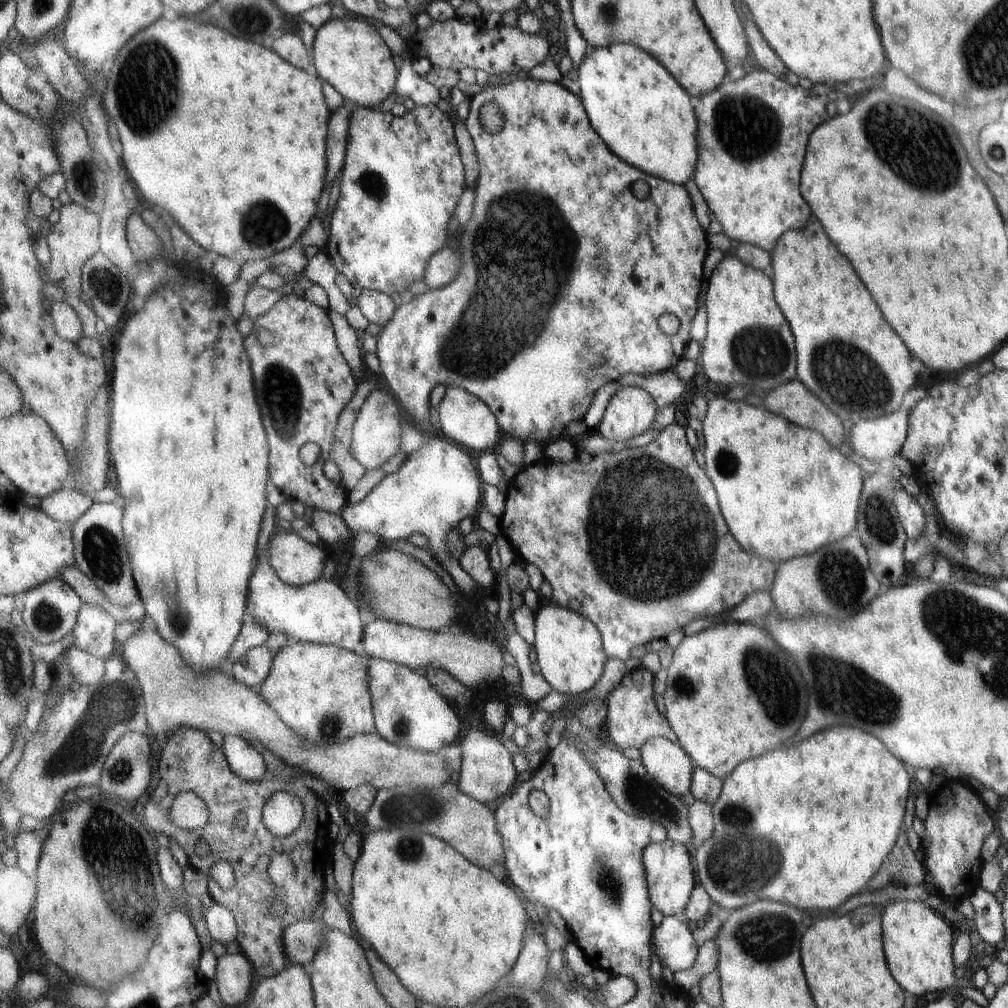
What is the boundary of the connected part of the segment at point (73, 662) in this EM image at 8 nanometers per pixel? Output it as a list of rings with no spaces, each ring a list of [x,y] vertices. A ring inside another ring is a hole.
[[[73,648],[66,653],[66,663],[82,685],[103,683],[107,675],[107,661],[84,649]]]

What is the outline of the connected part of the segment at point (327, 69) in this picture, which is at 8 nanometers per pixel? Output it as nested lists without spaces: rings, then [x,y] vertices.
[[[360,18],[332,19],[319,28],[314,42],[314,56],[318,73],[324,82],[330,83],[337,92],[354,106],[380,109],[380,106],[397,90],[398,64],[394,52],[381,29]]]

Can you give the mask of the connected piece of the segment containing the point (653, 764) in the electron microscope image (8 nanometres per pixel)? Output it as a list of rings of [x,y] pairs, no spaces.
[[[656,737],[640,750],[644,766],[666,790],[679,797],[692,793],[696,764],[682,744]]]

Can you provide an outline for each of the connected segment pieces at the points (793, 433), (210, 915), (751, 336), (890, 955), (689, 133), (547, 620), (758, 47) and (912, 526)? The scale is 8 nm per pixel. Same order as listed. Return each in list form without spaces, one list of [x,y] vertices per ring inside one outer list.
[[[714,392],[708,396],[707,413],[702,420],[705,440],[705,446],[702,446],[704,450],[702,451],[705,456],[705,467],[708,476],[712,476],[712,480],[716,480],[716,492],[720,492],[720,508],[724,508],[727,527],[734,534],[742,548],[749,554],[754,554],[778,564],[782,561],[789,561],[794,557],[811,555],[816,549],[853,534],[857,525],[858,503],[865,477],[861,470],[861,462],[844,454],[841,448],[833,447],[818,432],[794,426],[794,424],[786,422],[784,418],[768,412],[766,408],[754,408],[754,406],[748,406],[746,402],[732,402],[724,396],[726,394],[716,396]]]
[[[213,900],[211,906],[205,909],[205,916],[212,937],[218,943],[226,946],[230,942],[238,941],[240,929],[230,908]]]
[[[725,256],[707,282],[707,335],[700,344],[700,358],[709,380],[728,386],[740,382],[768,392],[796,378],[794,336],[776,306],[773,280],[738,257]]]
[[[923,901],[888,902],[882,906],[881,922],[888,970],[904,990],[922,998],[928,992],[940,992],[958,984],[953,961],[956,929],[930,905]]]
[[[614,43],[609,47],[600,47],[597,49],[589,48],[586,58],[578,72],[579,82],[582,88],[581,97],[583,98],[588,114],[591,116],[592,124],[604,137],[608,146],[619,157],[630,162],[632,166],[641,168],[644,172],[654,174],[654,176],[677,185],[687,186],[687,184],[695,178],[698,154],[696,154],[696,108],[694,108],[694,104],[692,104],[692,96],[688,94],[688,90],[684,88],[684,85],[680,84],[673,74],[670,74],[670,70],[668,70],[668,68],[666,68],[661,62],[658,62],[658,59],[655,56],[652,56],[652,53],[648,54],[647,50],[638,48],[638,45],[622,43]]]
[[[563,605],[543,606],[535,613],[534,644],[538,661],[543,668],[542,674],[558,692],[566,695],[578,696],[592,690],[602,680],[609,659],[603,632],[598,625],[586,615]]]
[[[750,14],[747,15],[744,22],[747,29],[748,40],[751,43],[752,54],[756,62],[764,68],[765,71],[771,72],[774,76],[788,82],[792,85],[799,84],[799,77],[794,74],[780,60],[780,57],[770,48],[768,41],[756,26]]]
[[[902,490],[895,496],[895,505],[899,519],[908,539],[918,539],[924,534],[925,512],[912,495]]]

